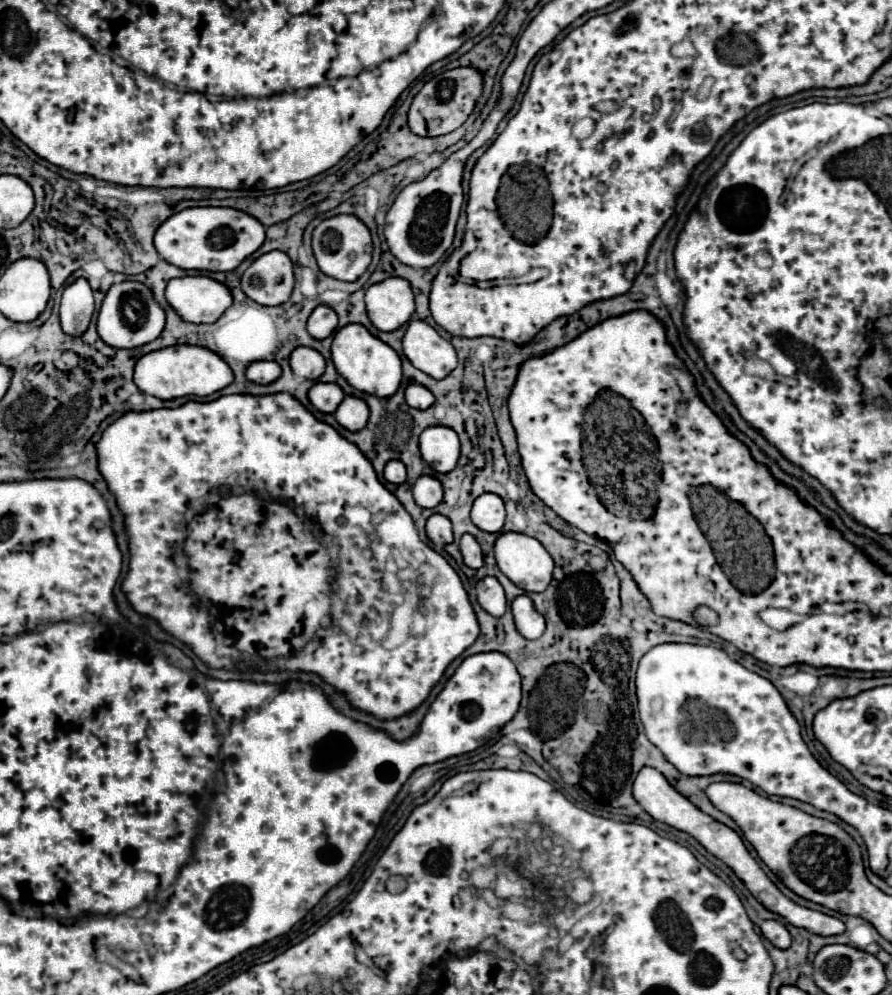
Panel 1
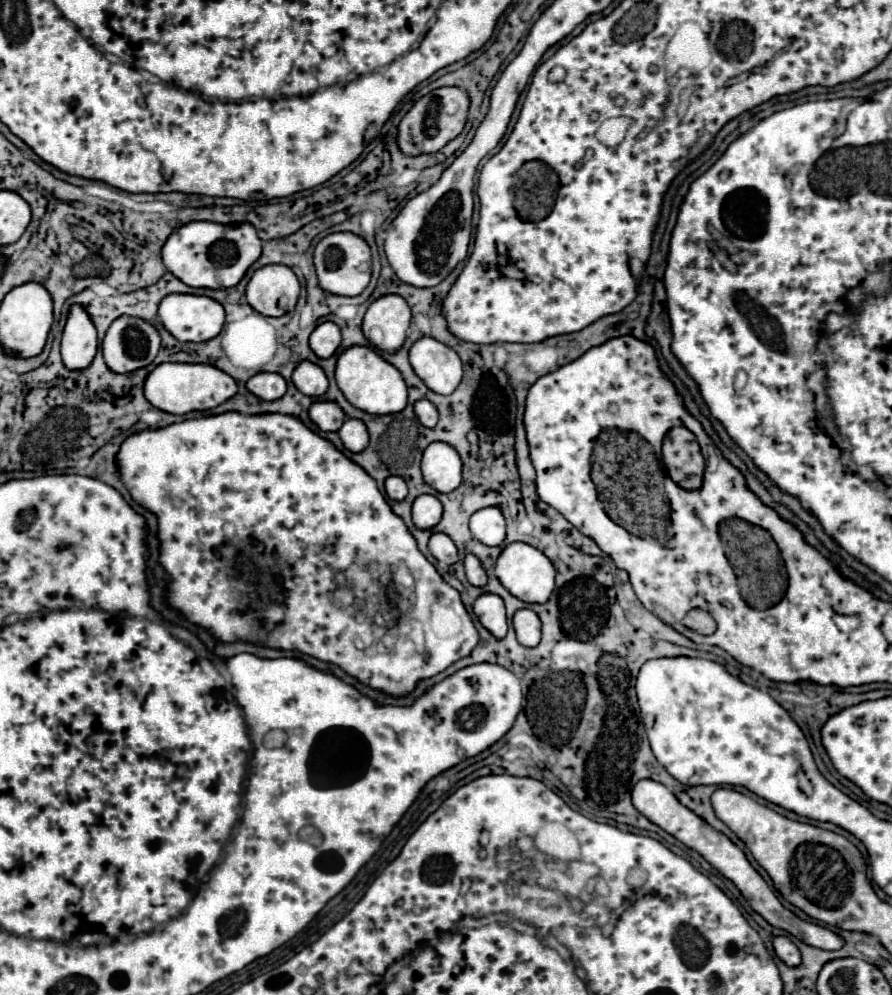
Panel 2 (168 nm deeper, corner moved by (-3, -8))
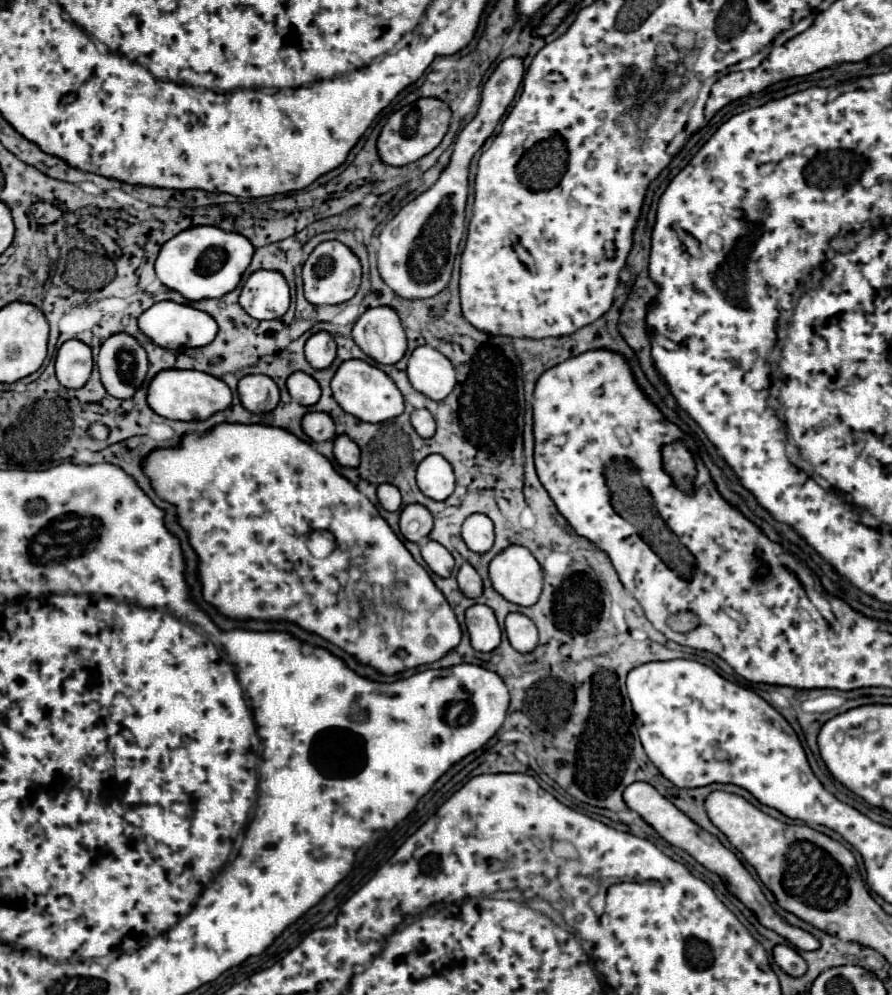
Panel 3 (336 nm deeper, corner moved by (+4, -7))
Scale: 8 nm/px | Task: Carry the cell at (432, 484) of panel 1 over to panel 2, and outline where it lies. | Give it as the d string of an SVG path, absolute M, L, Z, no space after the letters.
M424 494L418 496L412 504L412 522L420 530L430 530L434 528L442 518L442 504L436 496Z

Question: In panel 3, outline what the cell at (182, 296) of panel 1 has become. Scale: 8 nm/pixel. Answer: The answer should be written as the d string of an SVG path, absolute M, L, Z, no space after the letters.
M159 301L153 307L149 307L139 317L139 329L151 337L157 345L165 349L179 349L179 347L203 347L209 345L217 335L217 321L191 305L181 305L175 301Z

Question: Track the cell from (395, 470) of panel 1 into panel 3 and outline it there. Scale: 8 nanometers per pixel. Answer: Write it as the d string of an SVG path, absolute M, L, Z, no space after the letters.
M381 483L377 487L377 497L379 497L379 503L387 511L399 511L399 507L401 507L401 493L399 493L399 489L395 485Z

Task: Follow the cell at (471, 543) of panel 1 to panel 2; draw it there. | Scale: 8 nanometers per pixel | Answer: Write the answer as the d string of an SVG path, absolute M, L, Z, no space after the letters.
M468 554L464 560L464 568L466 568L466 578L472 586L486 586L488 576L484 572L484 568L480 566L480 560L474 554Z

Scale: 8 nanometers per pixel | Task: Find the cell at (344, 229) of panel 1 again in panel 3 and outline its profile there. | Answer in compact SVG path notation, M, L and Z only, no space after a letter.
M341 241L319 243L303 265L303 289L305 297L313 305L337 305L349 301L361 283L361 261L359 257Z

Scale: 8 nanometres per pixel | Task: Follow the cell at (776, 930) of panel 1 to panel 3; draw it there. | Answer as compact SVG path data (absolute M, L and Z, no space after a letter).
M775 945L773 959L791 977L801 977L805 973L805 969L807 969L805 959L789 945Z

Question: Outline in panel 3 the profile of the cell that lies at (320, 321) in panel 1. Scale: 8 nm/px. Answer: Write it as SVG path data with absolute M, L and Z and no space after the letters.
M319 331L315 335L311 335L305 343L305 355L307 361L315 367L315 369L325 369L333 363L337 353L337 345L333 335L329 335L327 331Z

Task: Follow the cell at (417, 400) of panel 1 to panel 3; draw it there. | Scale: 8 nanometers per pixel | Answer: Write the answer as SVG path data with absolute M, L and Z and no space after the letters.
M415 409L411 413L411 425L421 437L431 437L435 433L435 419L427 409Z

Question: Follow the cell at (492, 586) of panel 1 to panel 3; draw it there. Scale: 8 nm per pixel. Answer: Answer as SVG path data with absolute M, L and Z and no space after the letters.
M477 603L477 605L469 607L465 613L465 623L467 623L469 637L471 637L471 645L477 651L487 653L499 645L501 629L499 629L493 609L489 609L487 605Z

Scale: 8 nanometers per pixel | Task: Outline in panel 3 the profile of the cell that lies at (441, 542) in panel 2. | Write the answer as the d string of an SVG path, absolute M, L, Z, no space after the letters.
M427 539L421 543L421 555L429 569L439 577L449 577L453 571L453 555L437 541Z

